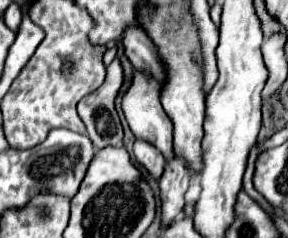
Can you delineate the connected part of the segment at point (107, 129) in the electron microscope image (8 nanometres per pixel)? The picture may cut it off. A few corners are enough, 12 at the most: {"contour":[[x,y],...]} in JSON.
{"contour":[[120,60],[104,84],[78,104],[96,150],[124,136],[114,98],[122,86]]}

